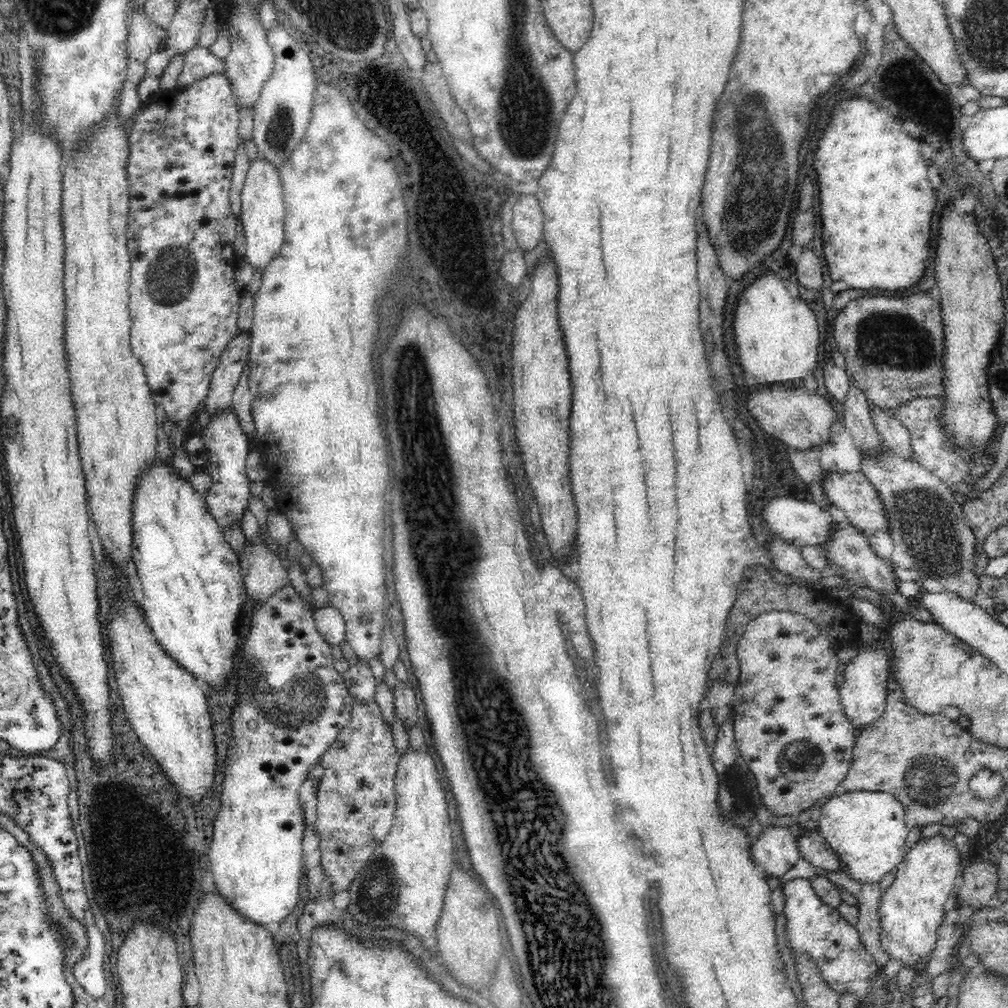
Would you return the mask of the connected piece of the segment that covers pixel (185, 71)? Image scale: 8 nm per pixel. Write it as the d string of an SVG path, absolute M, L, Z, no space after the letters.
M198 42L188 52L185 52L183 62L176 89L188 88L210 74L223 74L227 77L224 59L215 57L210 53L209 48L198 45Z

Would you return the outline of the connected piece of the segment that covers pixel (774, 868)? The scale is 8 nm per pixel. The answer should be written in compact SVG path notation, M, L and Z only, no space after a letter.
M768 826L762 834L757 836L756 842L752 844L752 859L756 861L756 864L763 866L764 872L768 875L781 878L801 858L800 849L796 842L798 840L788 826Z

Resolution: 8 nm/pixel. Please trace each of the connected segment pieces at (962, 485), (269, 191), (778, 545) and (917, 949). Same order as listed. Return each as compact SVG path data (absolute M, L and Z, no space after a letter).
M930 396L930 398L916 398L910 400L908 403L900 404L900 407L897 407L894 411L895 417L908 429L910 433L910 451L912 451L912 460L918 461L924 468L927 468L930 472L934 473L934 476L937 476L946 486L949 486L954 491L965 490L969 484L976 482L978 479L981 479L983 476L976 476L976 472L968 472L968 468L964 468L964 464L960 464L960 460L952 460L952 456L944 456L944 448L940 448L940 432L936 432L936 424L932 424L932 412L936 412L936 408L940 408L940 400L936 400L936 397L943 397L941 396Z
M260 158L251 161L241 192L241 205L241 220L247 244L245 259L261 273L272 260L278 258L285 239L283 188L279 168L272 161Z
M778 537L768 544L768 552L775 568L784 574L809 581L819 580L823 576L802 556L800 545Z
M939 833L929 838L920 838L915 846L910 847L910 851L906 852L903 859L904 861L897 868L895 880L880 899L880 946L888 954L890 960L900 960L904 964L902 968L912 968L912 970L920 972L926 968L926 964L936 948L938 934L934 934L934 932L943 923L945 912L964 867L962 858L959 857L958 850L954 847L951 839L939 836Z

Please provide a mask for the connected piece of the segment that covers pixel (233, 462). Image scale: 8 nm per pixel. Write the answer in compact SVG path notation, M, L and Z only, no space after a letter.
M224 408L210 417L210 421L202 430L202 440L208 451L204 471L212 477L212 485L205 492L206 504L212 517L218 521L222 529L229 529L234 523L242 520L244 509L248 507L251 494L251 480L247 475L248 439L239 418L233 409Z

